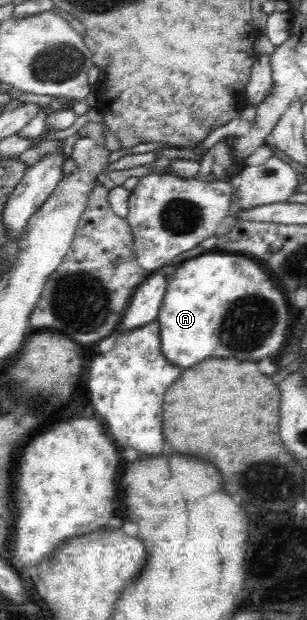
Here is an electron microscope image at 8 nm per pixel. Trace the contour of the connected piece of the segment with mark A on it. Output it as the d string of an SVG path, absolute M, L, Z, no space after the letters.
M201 253L184 261L169 277L160 307L161 349L167 361L187 369L207 357L276 358L285 345L291 299L273 285L271 276L253 259L229 253Z

